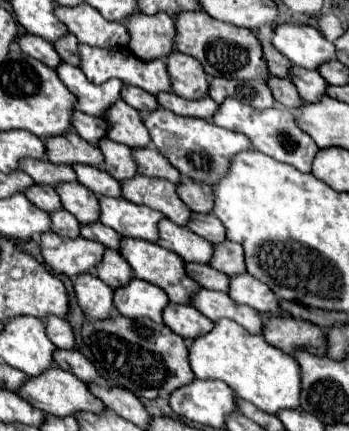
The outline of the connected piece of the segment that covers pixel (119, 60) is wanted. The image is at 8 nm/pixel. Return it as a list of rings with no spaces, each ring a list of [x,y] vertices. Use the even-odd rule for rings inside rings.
[[[80,45],[80,61],[82,61],[80,69],[88,77],[88,81],[96,83],[96,85],[116,77],[116,79],[124,81],[124,85],[140,87],[152,95],[158,95],[162,91],[172,91],[170,73],[162,59],[140,61],[140,59],[136,59],[136,55],[132,55],[130,49],[100,49],[100,47],[90,47],[90,45]]]

